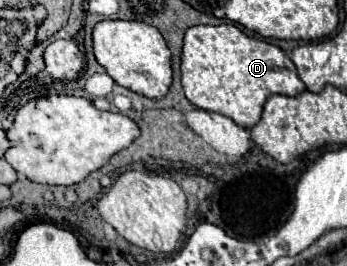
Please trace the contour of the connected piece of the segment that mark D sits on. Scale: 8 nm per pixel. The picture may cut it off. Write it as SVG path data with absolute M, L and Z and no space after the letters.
M233 24L191 26L185 32L181 84L193 106L223 114L241 128L253 128L259 122L263 104L269 96L297 96L305 90L295 64L277 46L251 38Z

